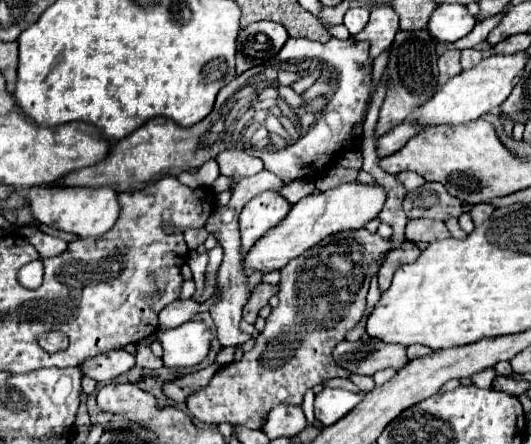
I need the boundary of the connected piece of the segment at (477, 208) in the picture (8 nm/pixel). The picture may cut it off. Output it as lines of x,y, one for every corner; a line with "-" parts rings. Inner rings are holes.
479,203
479,205
473,205
473,209
469,211
469,215
471,215
471,219
473,219
473,223
475,225
481,225
491,213
493,213
493,205
489,205
489,203

